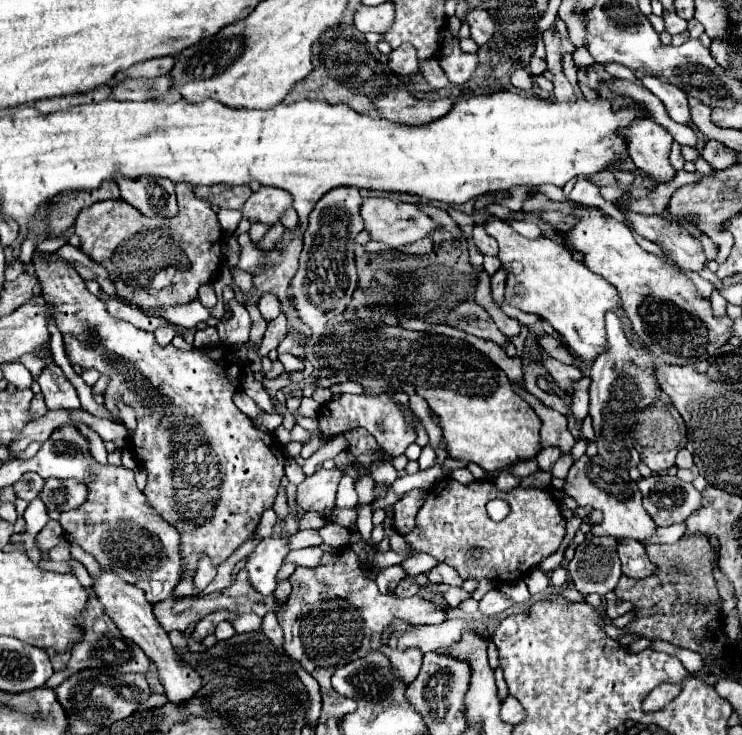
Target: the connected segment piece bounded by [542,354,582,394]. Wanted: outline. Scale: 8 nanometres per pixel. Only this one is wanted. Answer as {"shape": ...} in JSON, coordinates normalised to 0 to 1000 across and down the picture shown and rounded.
{"shape":[[[736,482],[730,484],[730,490],[733,490],[733,498],[741,506],[749,528],[760,531],[763,536],[774,536],[774,522],[784,514],[784,506],[776,498],[763,498],[763,495],[757,495]]]}

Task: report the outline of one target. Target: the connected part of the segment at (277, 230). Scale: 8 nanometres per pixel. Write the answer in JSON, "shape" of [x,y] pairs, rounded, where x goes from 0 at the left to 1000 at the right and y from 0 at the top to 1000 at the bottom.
{"shape":[[[369,305],[369,307],[364,307],[361,318],[345,335],[353,337],[353,340],[369,340],[369,337],[375,337],[375,329],[377,329],[380,318],[383,318],[383,307],[380,305]]]}

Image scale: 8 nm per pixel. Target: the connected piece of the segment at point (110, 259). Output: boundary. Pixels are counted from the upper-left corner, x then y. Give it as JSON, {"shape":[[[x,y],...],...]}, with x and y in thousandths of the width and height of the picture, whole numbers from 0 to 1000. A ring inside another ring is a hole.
{"shape":[[[237,250],[237,264],[243,286],[232,299],[197,297],[164,272],[129,275],[102,297],[100,318],[108,324],[108,340],[146,367],[156,403],[181,419],[213,422],[256,414],[267,392],[283,386],[296,365],[302,316],[291,288],[278,272],[264,269],[253,250]]]}

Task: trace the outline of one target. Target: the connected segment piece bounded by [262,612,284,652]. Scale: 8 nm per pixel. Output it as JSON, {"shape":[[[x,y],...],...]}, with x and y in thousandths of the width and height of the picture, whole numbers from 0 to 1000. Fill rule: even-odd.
{"shape":[[[361,833],[361,835],[356,838],[353,860],[367,871],[369,882],[372,882],[375,887],[383,887],[383,884],[380,884],[380,860],[377,860],[377,852],[375,852],[375,844],[372,844],[369,833]]]}

